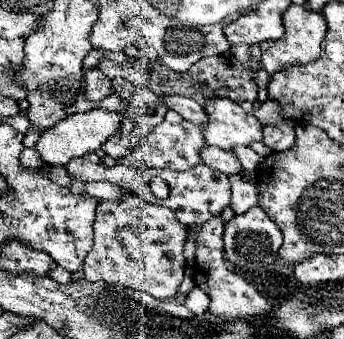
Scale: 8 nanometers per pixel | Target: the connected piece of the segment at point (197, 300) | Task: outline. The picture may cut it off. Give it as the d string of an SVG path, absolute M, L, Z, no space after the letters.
M194 286L192 292L184 300L184 306L188 310L194 310L196 314L206 314L208 306L210 306L210 296L206 296L206 292L202 292L202 288Z

